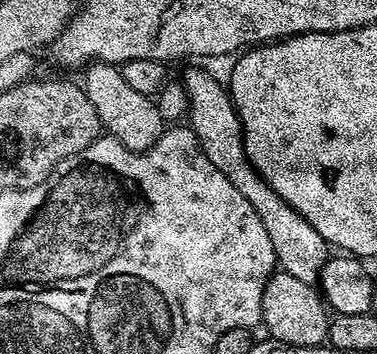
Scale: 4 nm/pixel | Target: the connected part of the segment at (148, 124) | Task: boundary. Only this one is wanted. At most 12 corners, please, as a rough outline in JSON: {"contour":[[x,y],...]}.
{"contour":[[84,67],[83,89],[108,137],[150,150],[163,133],[156,101],[120,69]]}

